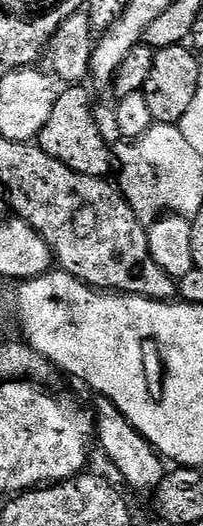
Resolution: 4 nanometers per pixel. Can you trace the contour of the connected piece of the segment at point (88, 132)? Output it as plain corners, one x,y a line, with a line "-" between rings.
71,84
58,91
53,112
49,112
49,124
39,133
37,145
49,156
61,160
73,172
81,172
85,176
107,178
113,166
113,150
107,147
107,138
91,111
91,94
83,84

